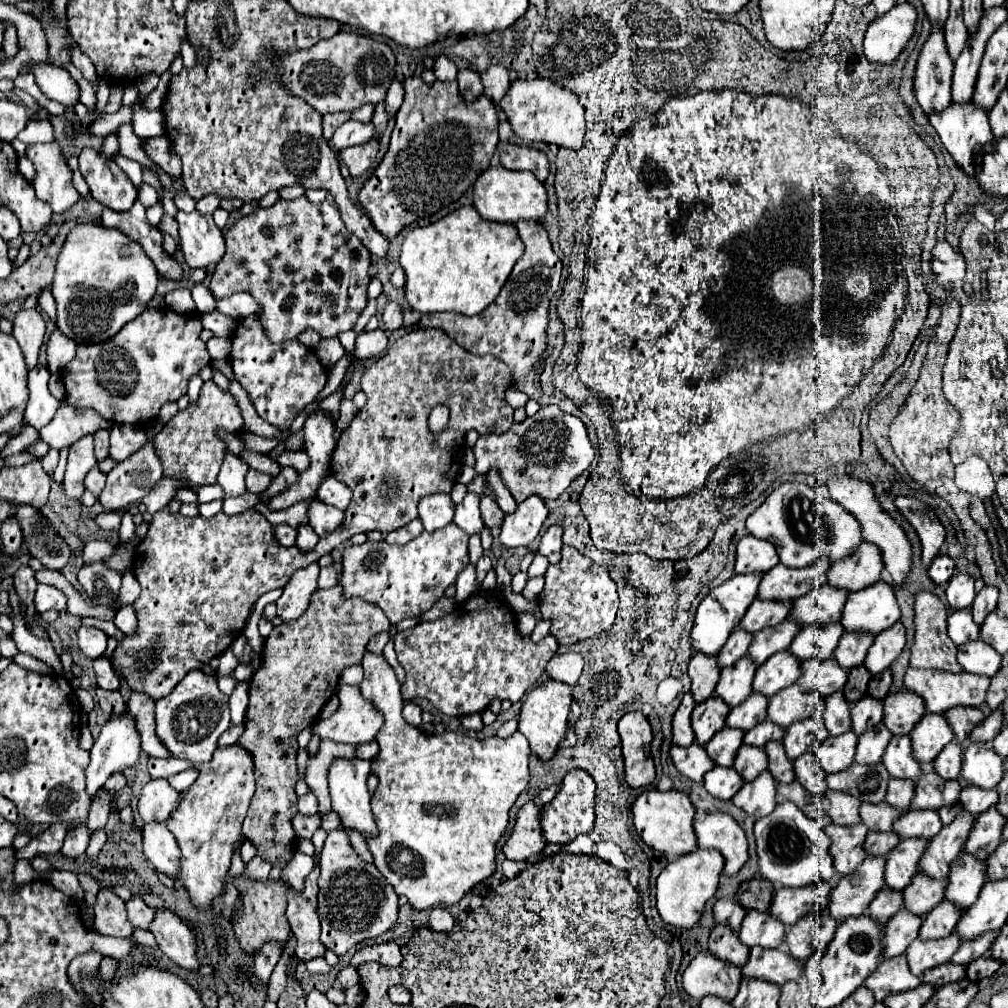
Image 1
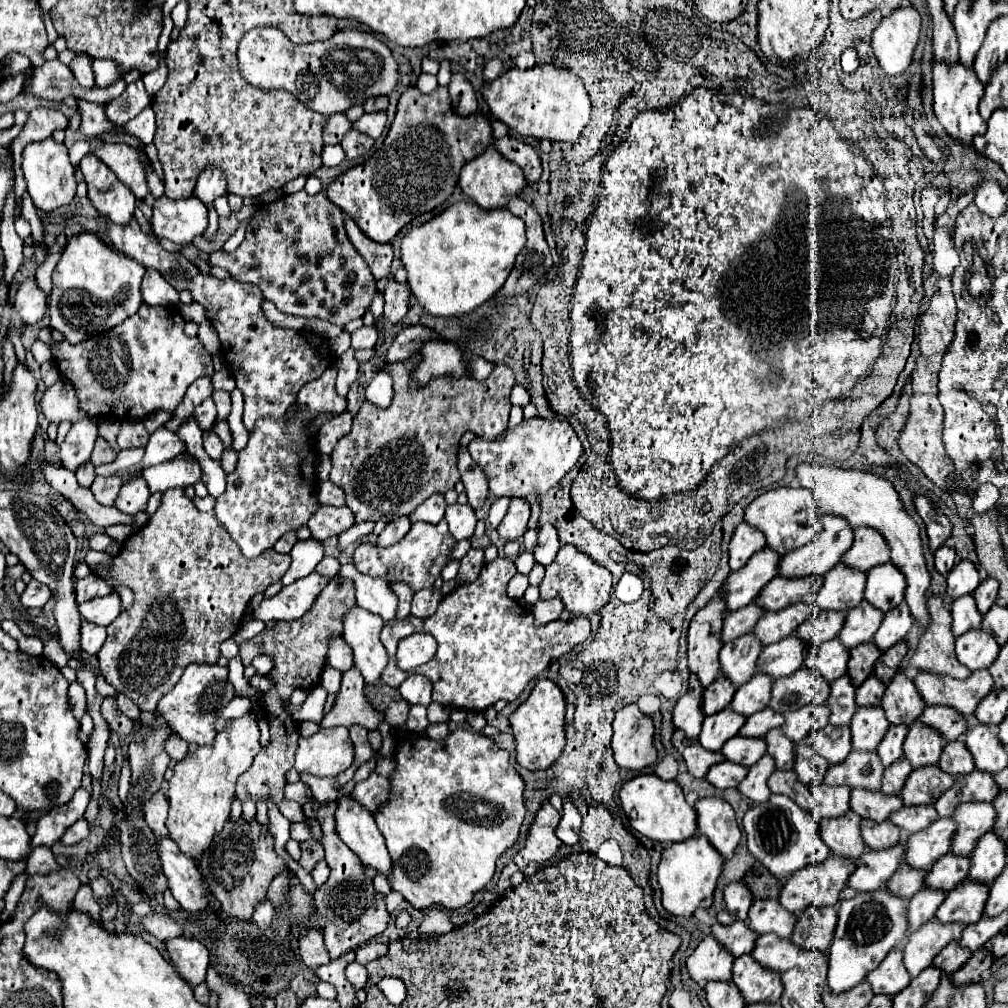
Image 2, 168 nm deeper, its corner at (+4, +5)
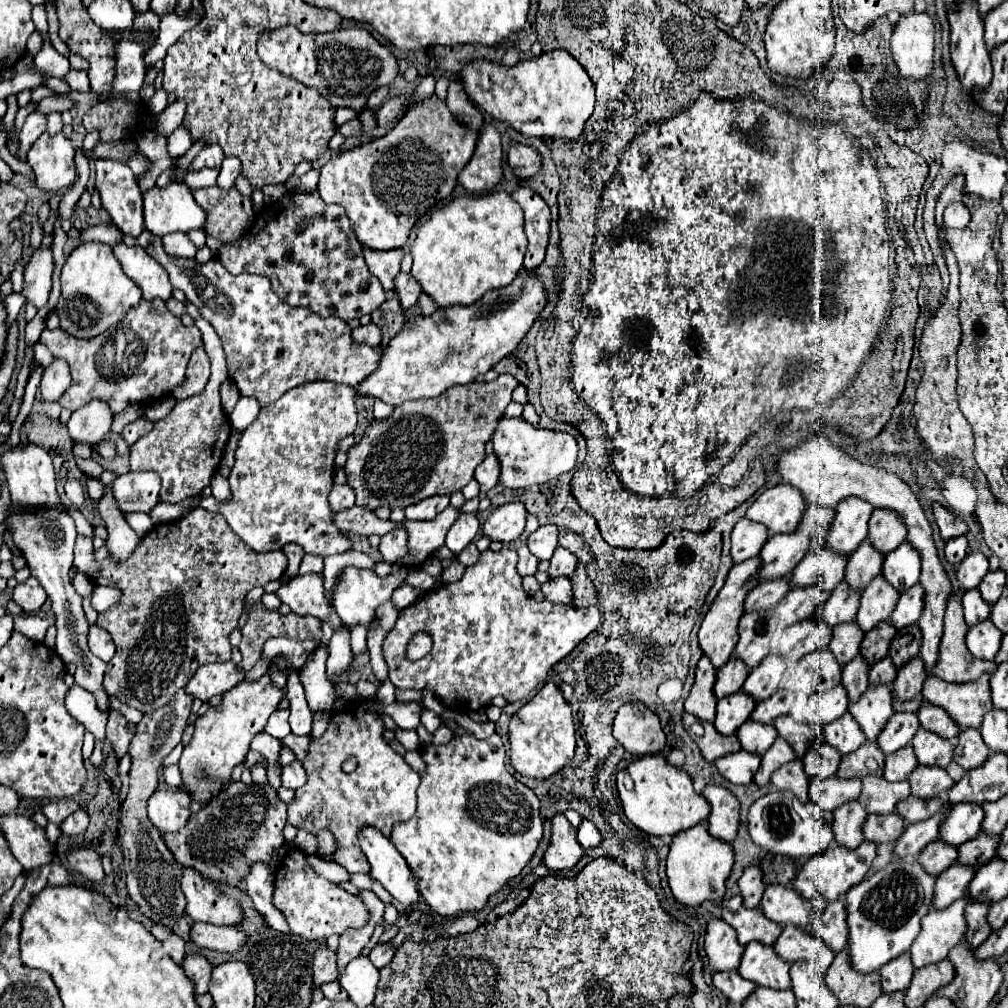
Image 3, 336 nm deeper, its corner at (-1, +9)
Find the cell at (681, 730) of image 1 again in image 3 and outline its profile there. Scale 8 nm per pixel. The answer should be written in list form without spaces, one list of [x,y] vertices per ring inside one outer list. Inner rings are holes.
[[[701,656],[697,662],[695,672],[695,684],[691,688],[689,698],[685,700],[685,712],[695,714],[701,722],[713,722],[715,718],[715,696],[713,696],[713,684],[715,684],[717,670],[709,662],[707,656]]]

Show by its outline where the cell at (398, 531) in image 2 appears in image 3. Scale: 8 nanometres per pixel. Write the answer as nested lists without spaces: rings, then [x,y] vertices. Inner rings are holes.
[[[395,528],[387,532],[387,536],[381,536],[379,552],[383,554],[385,562],[397,562],[407,554],[407,530],[405,528]]]

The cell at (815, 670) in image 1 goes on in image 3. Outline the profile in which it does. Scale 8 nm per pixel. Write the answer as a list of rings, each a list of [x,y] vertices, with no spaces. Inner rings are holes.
[[[855,622],[833,628],[833,638],[829,642],[829,650],[833,652],[839,666],[845,666],[847,662],[851,662],[859,654],[859,646],[861,646],[863,636],[865,634],[859,630],[859,626]]]

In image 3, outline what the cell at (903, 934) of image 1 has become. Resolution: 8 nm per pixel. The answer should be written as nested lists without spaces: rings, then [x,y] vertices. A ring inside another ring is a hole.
[[[953,864],[943,874],[939,874],[937,882],[935,882],[933,908],[943,910],[949,904],[953,904],[955,900],[965,898],[967,896],[967,886],[973,878],[973,872],[975,872],[975,868],[971,868],[971,866]]]

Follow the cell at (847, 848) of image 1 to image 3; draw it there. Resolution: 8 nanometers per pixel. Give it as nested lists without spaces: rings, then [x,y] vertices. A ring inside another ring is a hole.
[[[847,802],[847,806],[839,806],[833,812],[833,836],[839,846],[857,848],[863,842],[861,826],[865,822],[865,808],[859,802]]]

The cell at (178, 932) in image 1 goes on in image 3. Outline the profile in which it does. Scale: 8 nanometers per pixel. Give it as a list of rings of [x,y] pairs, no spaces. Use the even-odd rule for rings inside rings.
[[[189,954],[183,958],[181,966],[185,974],[195,982],[195,994],[205,994],[209,978],[211,978],[211,970],[213,970],[209,960],[201,954]]]

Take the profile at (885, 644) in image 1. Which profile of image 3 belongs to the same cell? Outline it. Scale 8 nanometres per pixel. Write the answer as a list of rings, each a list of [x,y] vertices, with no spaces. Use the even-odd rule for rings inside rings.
[[[915,584],[913,588],[905,590],[891,614],[891,626],[897,630],[903,626],[917,624],[923,612],[923,588],[921,584]]]

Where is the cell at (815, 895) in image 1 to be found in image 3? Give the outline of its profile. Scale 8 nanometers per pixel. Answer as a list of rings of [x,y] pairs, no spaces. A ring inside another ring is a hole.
[[[863,842],[855,850],[849,850],[845,846],[827,848],[823,854],[817,854],[805,866],[799,868],[799,874],[795,876],[795,882],[793,882],[795,892],[801,894],[801,898],[805,898],[805,900],[813,900],[813,898],[817,898],[817,894],[823,896],[825,902],[843,898],[851,886],[859,884],[865,878],[865,872],[871,868],[871,862],[875,858],[875,848],[877,846],[873,842]]]

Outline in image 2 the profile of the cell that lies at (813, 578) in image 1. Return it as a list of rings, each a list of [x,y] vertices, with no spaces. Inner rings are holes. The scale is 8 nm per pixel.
[[[834,514],[822,516],[822,532],[806,546],[782,556],[780,576],[800,578],[832,570],[854,542],[854,528]]]

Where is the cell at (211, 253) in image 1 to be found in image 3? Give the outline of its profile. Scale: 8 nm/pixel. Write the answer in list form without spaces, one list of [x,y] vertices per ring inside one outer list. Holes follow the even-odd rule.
[[[185,184],[151,188],[143,194],[143,208],[145,228],[155,236],[203,228],[207,222],[207,212],[195,202]]]

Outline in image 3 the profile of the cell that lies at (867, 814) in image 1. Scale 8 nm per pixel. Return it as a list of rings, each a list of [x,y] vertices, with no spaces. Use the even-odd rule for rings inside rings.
[[[867,776],[863,780],[863,790],[859,804],[865,806],[867,814],[891,814],[903,798],[909,798],[909,782],[887,782],[885,778]]]

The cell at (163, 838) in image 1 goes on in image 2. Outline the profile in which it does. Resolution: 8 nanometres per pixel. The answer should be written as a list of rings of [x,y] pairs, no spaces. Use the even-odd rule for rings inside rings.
[[[158,838],[158,852],[162,860],[162,870],[170,882],[170,892],[182,906],[182,910],[196,914],[204,912],[208,906],[206,890],[202,888],[202,880],[194,860],[184,856],[178,846],[170,838]]]

